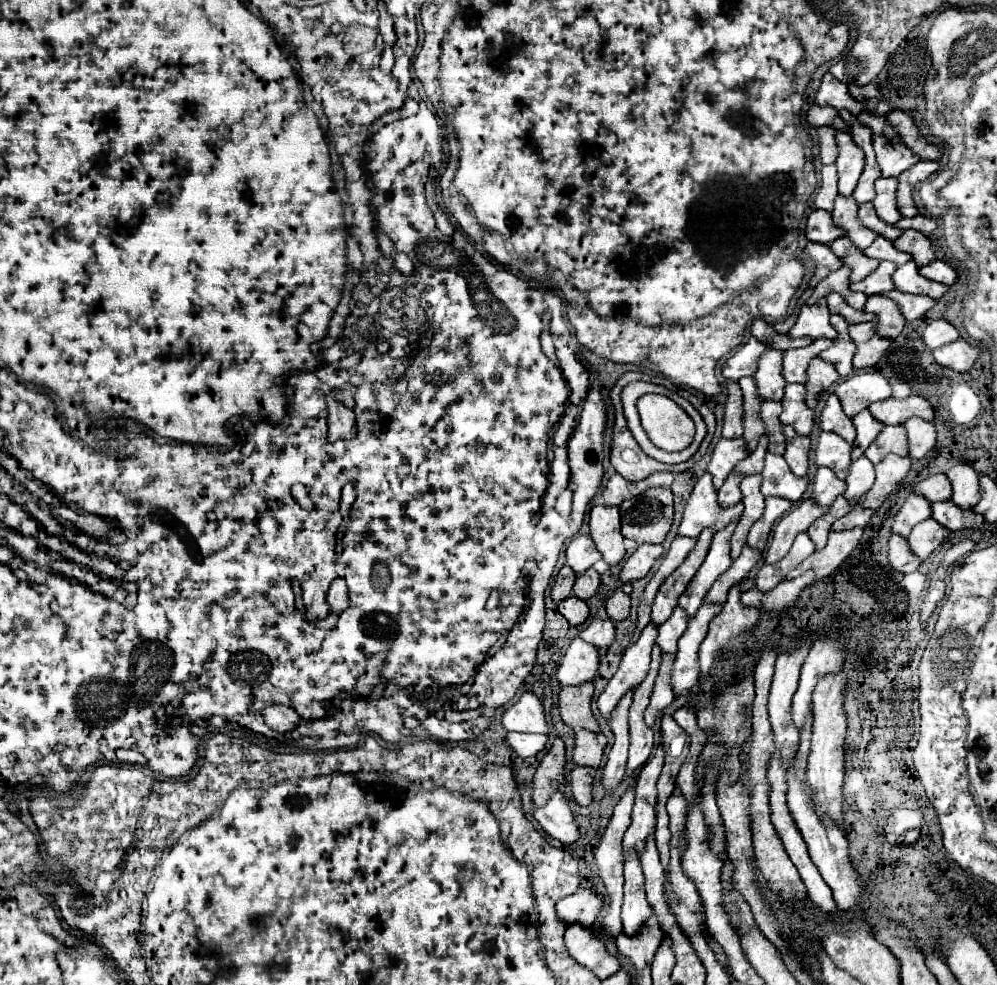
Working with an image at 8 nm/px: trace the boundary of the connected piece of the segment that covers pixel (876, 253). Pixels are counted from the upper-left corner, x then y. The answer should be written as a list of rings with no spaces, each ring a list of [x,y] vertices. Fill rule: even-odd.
[[[877,237],[873,243],[871,243],[871,247],[867,247],[867,251],[863,251],[867,257],[875,257],[875,259],[889,259],[889,261],[893,261],[893,263],[897,263],[897,265],[901,265],[901,263],[907,263],[907,261],[911,261],[913,257],[909,255],[909,253],[901,253],[899,249],[895,249],[893,247],[893,243],[889,241],[889,239],[883,239],[883,237]]]

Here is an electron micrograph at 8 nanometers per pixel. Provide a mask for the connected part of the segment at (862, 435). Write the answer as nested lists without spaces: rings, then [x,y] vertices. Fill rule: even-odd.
[[[863,409],[861,413],[857,413],[855,417],[853,417],[853,423],[855,423],[855,429],[857,429],[857,439],[855,439],[855,443],[865,451],[873,441],[875,441],[875,437],[881,433],[881,429],[885,427],[885,425],[881,425],[881,423],[877,423],[877,419],[867,411],[867,409]]]

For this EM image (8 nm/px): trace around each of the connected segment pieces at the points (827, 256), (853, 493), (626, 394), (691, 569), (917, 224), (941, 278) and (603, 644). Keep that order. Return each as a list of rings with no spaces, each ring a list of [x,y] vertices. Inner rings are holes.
[[[807,243],[805,251],[809,253],[809,257],[811,257],[813,263],[815,263],[815,275],[813,275],[813,281],[811,281],[809,289],[801,295],[801,301],[803,301],[803,303],[805,303],[805,299],[811,295],[813,287],[815,287],[821,279],[825,279],[829,273],[837,271],[839,267],[843,267],[843,261],[841,261],[837,255],[833,255],[831,247],[825,245],[825,243]]]
[[[861,457],[861,459],[853,461],[851,471],[849,471],[845,481],[847,481],[847,491],[843,495],[849,503],[855,505],[871,489],[873,481],[875,481],[873,463],[867,457]]]
[[[633,381],[633,383],[629,383],[629,385],[623,389],[621,399],[623,399],[623,409],[625,409],[627,425],[629,425],[631,433],[633,433],[633,437],[635,437],[635,441],[637,441],[639,447],[641,447],[649,457],[653,457],[655,461],[661,461],[661,463],[683,463],[683,461],[691,459],[691,457],[695,455],[695,451],[699,449],[701,441],[703,441],[705,435],[707,435],[707,427],[705,427],[705,423],[703,423],[699,411],[697,411],[687,399],[683,399],[679,393],[671,393],[669,389],[665,389],[665,387],[661,387],[661,385],[647,383],[647,381]],[[645,393],[663,393],[663,395],[671,397],[671,399],[673,399],[677,405],[681,405],[681,407],[687,411],[687,415],[695,421],[697,433],[695,433],[693,443],[691,443],[687,449],[683,449],[683,451],[679,451],[679,453],[669,453],[669,451],[663,451],[663,449],[655,447],[655,445],[649,441],[645,429],[641,427],[639,413],[637,413],[637,399],[639,399],[641,395],[645,395]]]
[[[701,531],[701,535],[697,537],[697,545],[695,549],[687,555],[687,559],[683,561],[683,565],[671,573],[671,577],[667,581],[663,581],[663,585],[657,591],[657,597],[653,601],[653,613],[651,613],[651,623],[661,625],[663,621],[667,621],[677,605],[679,595],[685,591],[685,587],[689,585],[689,581],[693,579],[693,575],[697,573],[697,569],[701,567],[707,551],[709,551],[709,543],[713,539],[713,531]]]
[[[917,215],[917,217],[911,217],[911,219],[901,219],[901,221],[897,223],[897,227],[903,229],[903,231],[905,231],[905,229],[917,229],[917,231],[929,235],[929,233],[937,227],[937,223],[935,223],[931,217]]]
[[[939,259],[933,261],[933,263],[929,263],[929,265],[925,265],[925,267],[921,267],[919,273],[921,273],[923,277],[927,277],[927,279],[931,279],[931,281],[939,281],[939,283],[943,283],[943,285],[953,285],[953,283],[957,281],[955,269],[953,269],[951,265],[947,265],[947,263],[939,261]]]
[[[609,619],[591,621],[591,625],[585,627],[579,637],[583,641],[595,645],[597,649],[607,649],[613,643],[613,639],[615,639],[615,623],[609,621]]]

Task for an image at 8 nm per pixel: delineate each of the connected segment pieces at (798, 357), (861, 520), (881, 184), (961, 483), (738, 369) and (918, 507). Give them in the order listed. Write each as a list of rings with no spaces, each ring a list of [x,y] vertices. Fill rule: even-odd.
[[[817,339],[815,343],[801,347],[801,349],[791,349],[785,351],[783,357],[783,377],[787,383],[805,383],[807,377],[807,363],[819,355],[819,351],[831,347],[835,343],[833,339]]]
[[[857,503],[851,513],[847,513],[845,517],[841,517],[841,519],[837,519],[837,521],[833,523],[833,531],[853,529],[853,527],[867,527],[871,515],[873,515],[871,509],[867,509],[867,507],[863,507],[861,503]]]
[[[881,177],[875,183],[875,189],[877,189],[877,197],[873,199],[875,211],[883,221],[887,221],[891,225],[895,225],[903,217],[903,215],[899,215],[899,209],[895,207],[895,187],[897,185],[899,185],[897,177],[895,179]]]
[[[967,463],[955,465],[953,469],[947,471],[947,477],[953,485],[953,497],[951,501],[963,509],[975,507],[975,503],[981,499],[981,489],[979,489],[979,473]]]
[[[751,337],[731,359],[727,359],[723,367],[723,377],[739,381],[741,377],[749,377],[755,373],[755,363],[759,361],[759,355],[767,349],[765,343],[759,343],[755,337]]]
[[[911,493],[907,497],[907,501],[903,503],[901,511],[895,517],[893,533],[899,533],[899,535],[907,537],[917,523],[921,523],[921,521],[925,521],[929,517],[931,517],[931,503],[927,499],[923,499],[923,495]]]

